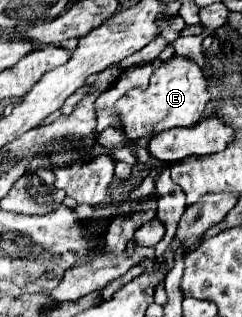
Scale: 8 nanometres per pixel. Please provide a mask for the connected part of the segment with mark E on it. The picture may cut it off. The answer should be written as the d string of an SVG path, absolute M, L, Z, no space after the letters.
M175 55L169 61L163 61L159 69L153 71L147 91L131 91L127 97L117 101L117 109L123 117L123 131L129 139L139 139L145 135L161 133L173 127L191 127L205 117L207 105L213 101L213 95L207 89L207 79L203 71L189 59Z

